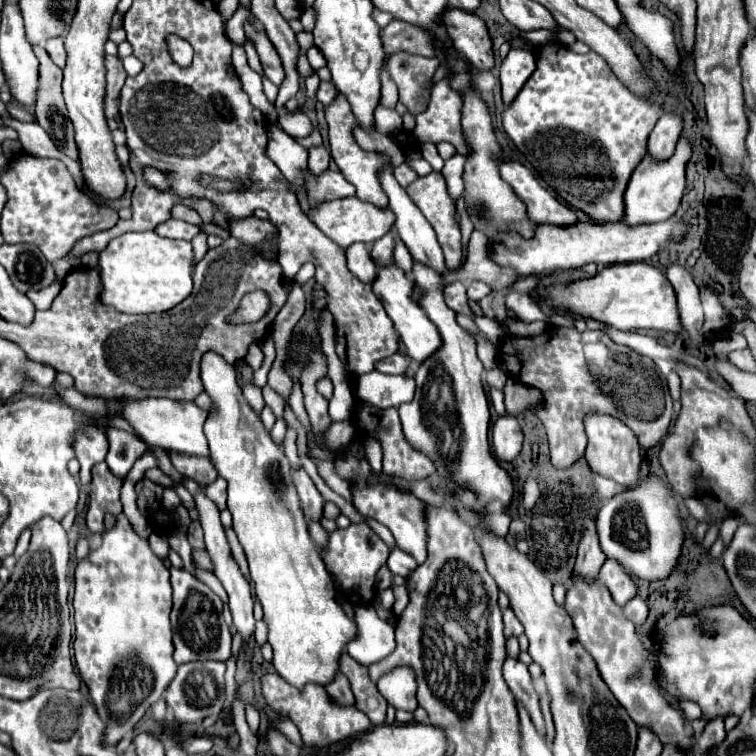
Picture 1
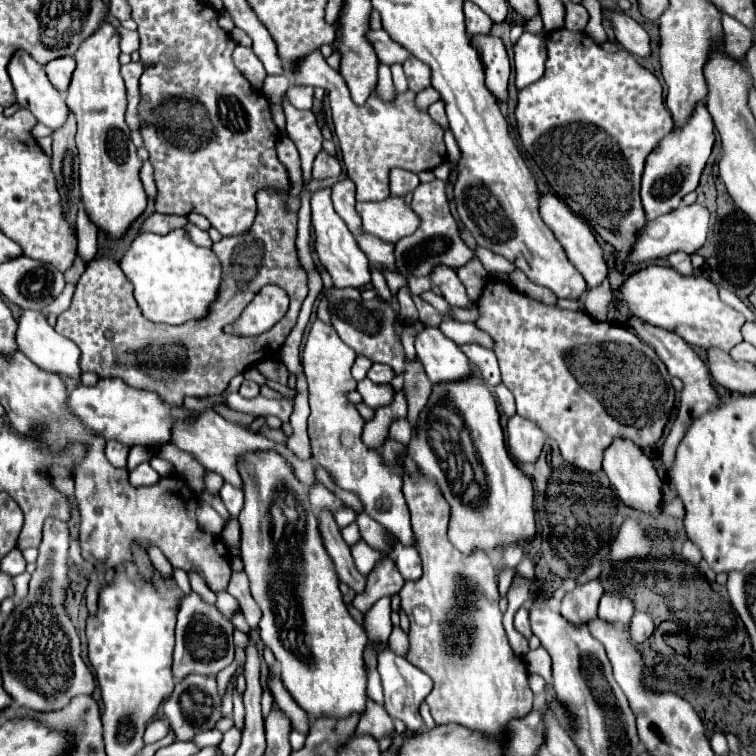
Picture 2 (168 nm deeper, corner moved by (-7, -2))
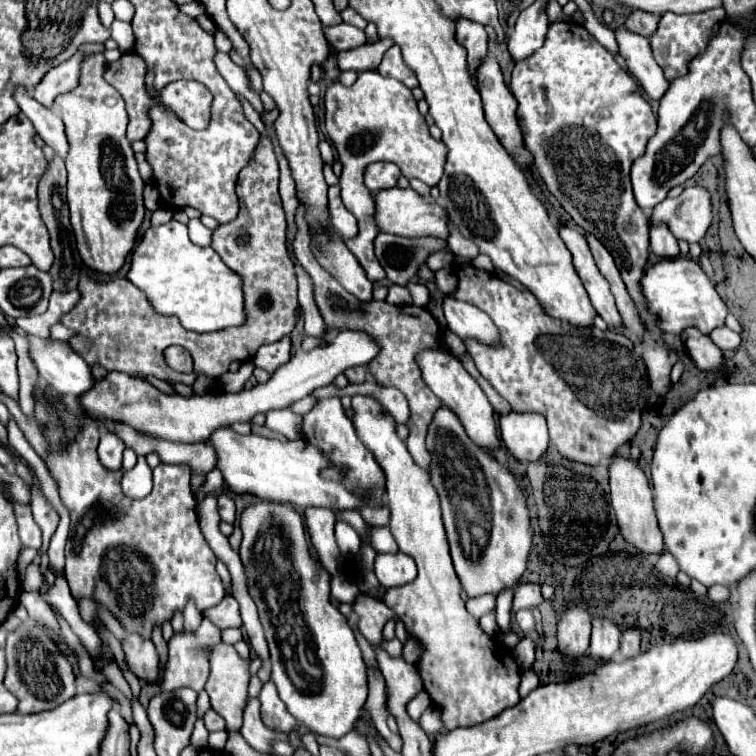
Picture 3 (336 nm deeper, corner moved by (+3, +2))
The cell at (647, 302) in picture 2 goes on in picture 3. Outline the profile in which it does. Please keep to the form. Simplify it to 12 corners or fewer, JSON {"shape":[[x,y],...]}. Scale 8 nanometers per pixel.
{"shape":[[660,259],[640,283],[664,333],[722,327],[728,307],[690,259]]}

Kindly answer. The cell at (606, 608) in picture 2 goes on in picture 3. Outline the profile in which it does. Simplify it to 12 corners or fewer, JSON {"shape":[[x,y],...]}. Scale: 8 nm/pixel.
{"shape":[[592,617],[590,655],[612,659],[620,629],[608,617]]}

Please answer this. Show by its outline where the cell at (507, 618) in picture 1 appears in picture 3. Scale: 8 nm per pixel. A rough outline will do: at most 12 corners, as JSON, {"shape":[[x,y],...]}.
{"shape":[[526,609],[516,611],[516,623],[524,637],[538,641],[534,617]]}

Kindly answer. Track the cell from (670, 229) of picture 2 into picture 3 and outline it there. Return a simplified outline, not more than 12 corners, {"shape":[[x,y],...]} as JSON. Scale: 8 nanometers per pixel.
{"shape":[[686,187],[664,199],[650,225],[680,241],[700,241],[710,227],[710,195]]}

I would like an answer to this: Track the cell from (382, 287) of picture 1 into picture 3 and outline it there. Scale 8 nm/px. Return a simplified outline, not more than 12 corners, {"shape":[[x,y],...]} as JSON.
{"shape":[[422,349],[424,383],[468,437],[500,453],[494,411],[448,351]]}

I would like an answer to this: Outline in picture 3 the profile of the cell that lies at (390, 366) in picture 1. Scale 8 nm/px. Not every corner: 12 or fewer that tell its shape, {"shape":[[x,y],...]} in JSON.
{"shape":[[350,367],[344,373],[350,383],[364,383],[366,367]]}

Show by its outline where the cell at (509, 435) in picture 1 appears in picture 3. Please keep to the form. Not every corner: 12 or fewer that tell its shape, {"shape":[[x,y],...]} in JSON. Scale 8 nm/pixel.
{"shape":[[538,413],[500,415],[500,437],[520,463],[548,447]]}

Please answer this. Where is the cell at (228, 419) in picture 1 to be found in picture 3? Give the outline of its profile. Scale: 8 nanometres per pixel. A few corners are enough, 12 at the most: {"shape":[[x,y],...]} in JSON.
{"shape":[[300,513],[240,515],[248,593],[286,709],[342,737],[366,665]]}

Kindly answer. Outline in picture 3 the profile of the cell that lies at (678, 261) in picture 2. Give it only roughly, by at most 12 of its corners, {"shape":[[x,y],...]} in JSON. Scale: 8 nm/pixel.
{"shape":[[666,225],[650,229],[654,255],[678,257],[678,241]]}

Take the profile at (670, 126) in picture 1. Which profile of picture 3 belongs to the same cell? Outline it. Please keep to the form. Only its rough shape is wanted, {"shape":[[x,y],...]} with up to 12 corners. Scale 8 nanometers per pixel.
{"shape":[[722,7],[664,13],[650,47],[664,77],[688,73],[726,21]]}

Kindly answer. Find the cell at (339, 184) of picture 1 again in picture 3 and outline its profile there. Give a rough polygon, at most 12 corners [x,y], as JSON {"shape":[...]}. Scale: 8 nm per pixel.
{"shape":[[340,185],[328,187],[330,225],[342,239],[358,235],[358,221],[340,199]]}

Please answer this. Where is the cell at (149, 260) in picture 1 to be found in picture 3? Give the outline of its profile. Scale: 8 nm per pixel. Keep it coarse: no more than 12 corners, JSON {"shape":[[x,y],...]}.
{"shape":[[180,221],[144,231],[128,279],[198,333],[244,323],[240,277]]}

